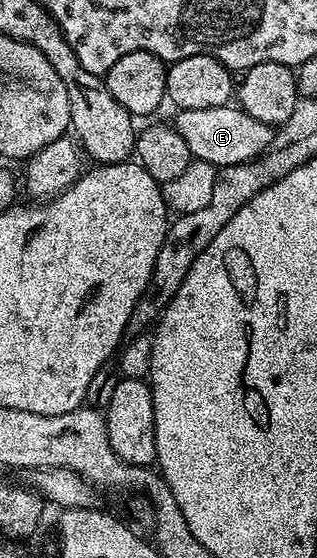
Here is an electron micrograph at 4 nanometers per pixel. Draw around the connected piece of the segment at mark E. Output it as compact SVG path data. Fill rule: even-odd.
M237 104L177 110L175 116L179 136L187 140L187 148L193 153L194 159L206 161L216 168L249 162L260 157L273 145L274 127L255 120L255 116L251 116Z

